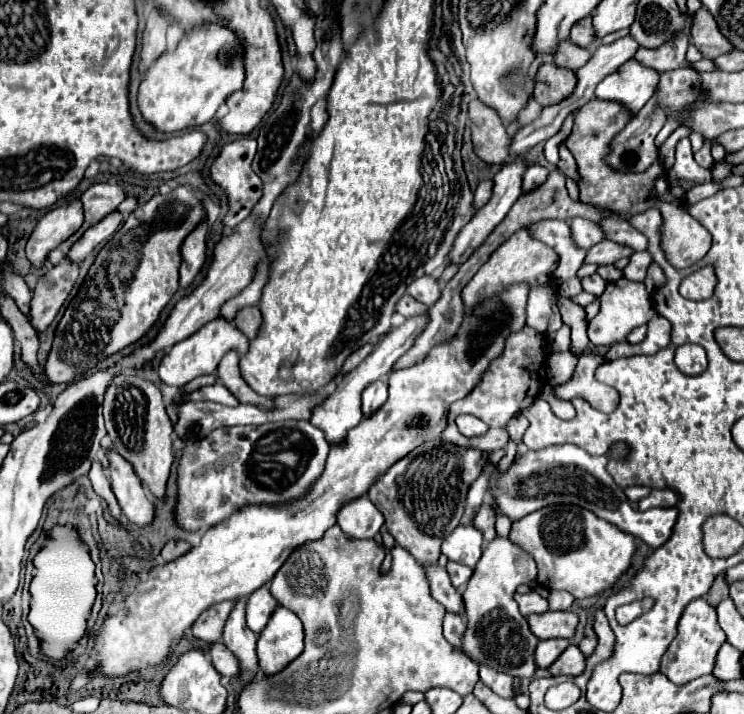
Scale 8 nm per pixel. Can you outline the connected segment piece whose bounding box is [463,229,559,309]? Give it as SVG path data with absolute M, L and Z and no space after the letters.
M521 229L517 233L513 233L491 257L485 265L479 267L477 275L473 275L473 279L467 283L467 287L463 289L463 301L465 305L471 309L473 305L477 305L483 297L491 297L495 293L499 293L503 287L511 285L511 283L517 283L517 281L527 281L531 287L535 285L543 285L547 281L551 281L551 273L557 269L557 263L559 263L559 255L539 243L537 239L533 239L529 235L527 229Z

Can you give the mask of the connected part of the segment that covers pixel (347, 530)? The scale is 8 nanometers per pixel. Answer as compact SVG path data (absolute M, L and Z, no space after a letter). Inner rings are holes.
M363 495L341 507L337 523L349 539L373 539L383 527L383 515L369 497Z

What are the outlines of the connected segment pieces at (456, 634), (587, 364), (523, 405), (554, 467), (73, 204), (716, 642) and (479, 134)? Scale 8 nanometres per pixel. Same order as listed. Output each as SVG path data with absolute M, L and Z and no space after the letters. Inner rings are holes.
M447 611L445 619L443 619L443 635L445 639L455 645L461 647L461 635L465 631L465 623L463 623L463 615L453 615Z
M583 353L579 357L579 363L577 363L577 371L575 371L575 377L561 385L561 387L555 387L555 393L561 397L561 399L573 399L577 395L581 395L585 401L589 401L595 409L599 411L613 411L619 403L619 395L613 387L607 387L603 383L599 383L593 373L595 369L603 363L605 359L601 355L593 355L593 353Z
M523 327L517 333L511 333L509 339L505 341L505 351L503 357L495 359L493 365L487 369L487 373L483 375L483 381L461 401L453 403L453 407L449 409L449 425L443 431L443 439L455 445L465 445L465 447L477 447L481 451L495 451L495 449L503 449L509 441L509 435L505 433L505 423L509 423L509 419L513 419L515 415L523 413L523 409L527 409L535 399L537 399L537 389L545 383L545 379L539 379L541 375L545 377L545 357L547 353L551 353L551 349L545 343L545 337L541 333L537 333L531 327ZM461 413L469 413L479 417L481 421L485 421L489 425L489 431L481 437L463 437L461 433L457 433L457 425L455 425L455 417Z
M553 445L541 451L527 451L525 455L519 455L507 471L499 471L495 467L489 485L489 493L493 497L491 507L495 513L517 521L545 505L573 503L593 511L599 519L617 525L621 531L639 537L651 549L657 549L669 539L677 519L677 509L649 509L645 513L635 511L629 505L623 489L605 471L605 463L605 457L591 457L575 445Z
M71 201L47 211L35 225L25 253L31 265L41 267L47 263L47 255L69 239L83 225L83 205L81 201Z
M695 599L685 607L685 611L681 615L679 633L673 639L673 643L669 645L669 649L665 651L665 655L661 657L659 671L665 677L669 677L673 683L687 683L695 677L707 675L707 673L711 673L711 669L715 665L715 655L717 655L719 647L723 645L723 641L725 641L725 633L717 623L715 607L711 607L703 599Z
M473 97L469 103L469 119L475 155L487 163L503 163L507 159L509 137L503 121L497 117L497 111Z

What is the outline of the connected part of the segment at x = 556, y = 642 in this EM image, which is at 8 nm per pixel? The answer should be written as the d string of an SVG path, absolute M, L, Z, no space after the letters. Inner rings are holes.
M547 639L547 641L539 641L537 651L535 651L535 663L539 669L547 669L569 645L569 641L565 639Z

